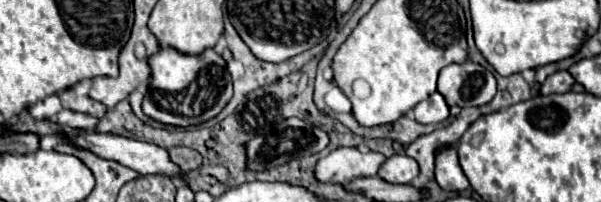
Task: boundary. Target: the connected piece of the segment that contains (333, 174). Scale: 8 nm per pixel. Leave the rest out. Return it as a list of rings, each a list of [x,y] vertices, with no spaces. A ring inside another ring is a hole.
[[[340,147],[316,163],[316,179],[322,183],[348,183],[356,177],[374,177],[386,161],[382,153],[362,153],[354,147]]]

